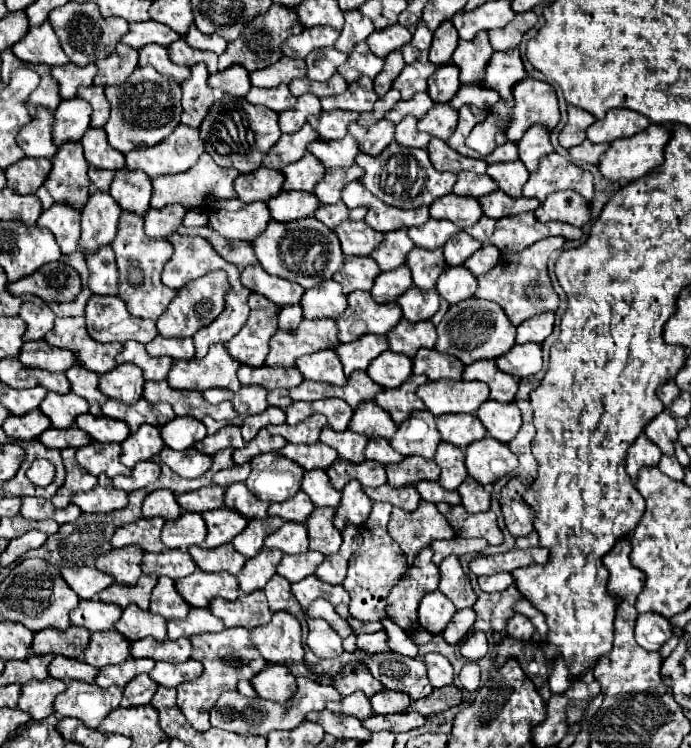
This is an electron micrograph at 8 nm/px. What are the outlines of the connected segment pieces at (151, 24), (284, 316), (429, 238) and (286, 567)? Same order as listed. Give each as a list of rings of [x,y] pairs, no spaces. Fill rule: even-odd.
[[[145,20],[145,22],[131,22],[129,32],[121,38],[121,42],[133,46],[133,48],[143,48],[147,44],[161,44],[167,46],[173,40],[179,40],[181,36],[173,32],[169,26],[155,22],[155,20]]]
[[[299,304],[283,306],[281,308],[281,314],[279,314],[279,330],[293,332],[293,328],[297,328],[297,324],[301,320],[303,320],[303,312],[301,312],[301,306]]]
[[[431,218],[423,226],[409,228],[409,238],[421,248],[441,248],[459,228],[449,220]]]
[[[309,550],[305,554],[297,554],[297,556],[285,554],[281,558],[279,566],[277,566],[277,574],[279,576],[285,576],[291,582],[299,582],[305,576],[315,574],[315,568],[321,564],[323,558],[325,556],[321,552],[315,552],[315,550]]]

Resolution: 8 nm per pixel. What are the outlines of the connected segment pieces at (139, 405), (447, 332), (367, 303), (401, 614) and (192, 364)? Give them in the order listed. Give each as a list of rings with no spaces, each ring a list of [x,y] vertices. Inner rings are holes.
[[[109,398],[101,408],[103,408],[105,416],[127,422],[131,432],[137,432],[137,428],[141,424],[153,424],[153,426],[161,428],[165,422],[173,420],[173,416],[175,416],[175,412],[169,404],[165,404],[165,402],[151,404],[143,398],[135,404],[121,404],[121,402]]]
[[[469,298],[459,304],[449,306],[441,324],[437,326],[437,352],[457,356],[463,364],[473,364],[477,360],[499,358],[515,346],[515,328],[509,324],[509,318],[499,308],[499,304],[485,302],[479,298]]]
[[[351,292],[347,296],[347,308],[345,312],[335,320],[337,322],[337,338],[339,342],[353,342],[359,340],[361,336],[373,332],[373,334],[387,334],[391,328],[395,328],[401,320],[401,308],[397,302],[389,302],[389,304],[377,304],[369,292]]]
[[[423,548],[421,554],[415,558],[413,566],[389,594],[389,618],[413,636],[411,626],[417,622],[417,604],[421,596],[425,596],[425,592],[437,590],[437,584],[439,572],[437,566],[431,562],[431,548]]]
[[[213,344],[205,358],[193,360],[177,360],[173,362],[167,382],[171,388],[181,390],[209,390],[209,388],[227,388],[231,392],[239,392],[241,382],[237,380],[237,360],[233,360],[223,344]]]

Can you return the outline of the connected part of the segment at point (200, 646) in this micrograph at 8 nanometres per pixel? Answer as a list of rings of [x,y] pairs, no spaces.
[[[229,628],[219,634],[197,634],[191,638],[191,646],[193,646],[191,658],[199,660],[205,670],[197,680],[189,680],[177,686],[177,704],[185,718],[189,720],[189,724],[203,732],[211,728],[209,708],[217,702],[217,696],[221,696],[221,692],[225,690],[237,690],[237,682],[241,678],[251,680],[267,664],[265,658],[257,652],[257,648],[253,648],[249,640],[249,630],[245,628]]]

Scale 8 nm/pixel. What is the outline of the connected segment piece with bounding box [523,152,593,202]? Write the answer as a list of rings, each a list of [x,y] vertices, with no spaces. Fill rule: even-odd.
[[[557,152],[541,158],[537,172],[533,172],[523,186],[523,196],[533,196],[543,202],[551,192],[575,190],[587,200],[593,198],[593,176],[591,172],[575,166]]]

